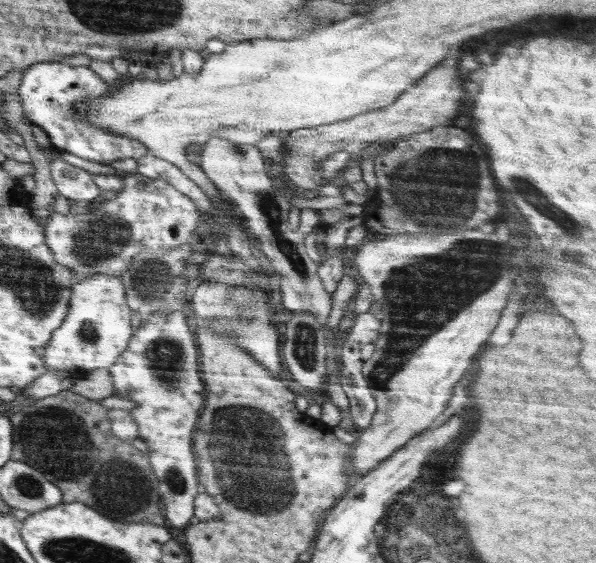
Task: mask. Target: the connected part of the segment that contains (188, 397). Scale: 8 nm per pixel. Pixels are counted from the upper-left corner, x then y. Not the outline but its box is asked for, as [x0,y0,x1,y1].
[108,310,204,527]

